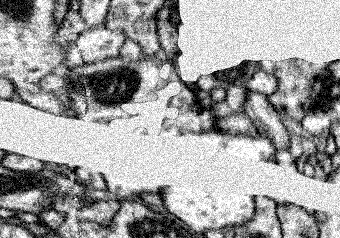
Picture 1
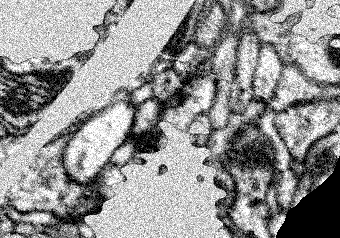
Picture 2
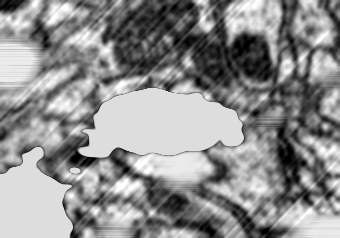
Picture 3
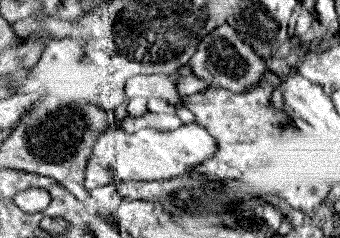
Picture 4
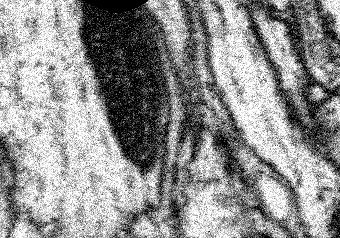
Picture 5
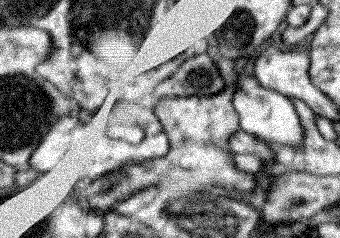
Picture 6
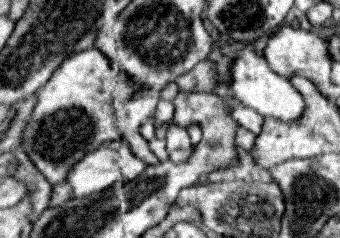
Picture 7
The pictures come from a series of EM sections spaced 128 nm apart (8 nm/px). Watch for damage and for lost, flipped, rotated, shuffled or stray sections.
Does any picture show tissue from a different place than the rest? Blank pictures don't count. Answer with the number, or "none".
5

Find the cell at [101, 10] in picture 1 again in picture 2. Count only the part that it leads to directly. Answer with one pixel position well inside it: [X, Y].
[299, 127]

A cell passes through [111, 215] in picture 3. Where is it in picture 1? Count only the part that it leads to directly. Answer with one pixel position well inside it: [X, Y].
[102, 213]

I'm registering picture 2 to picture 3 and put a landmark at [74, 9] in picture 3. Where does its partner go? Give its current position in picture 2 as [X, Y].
[300, 86]

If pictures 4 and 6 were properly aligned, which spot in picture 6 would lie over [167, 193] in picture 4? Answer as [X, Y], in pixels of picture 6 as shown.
[132, 200]

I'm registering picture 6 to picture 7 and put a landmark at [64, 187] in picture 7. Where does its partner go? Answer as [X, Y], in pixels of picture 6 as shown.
[14, 164]

